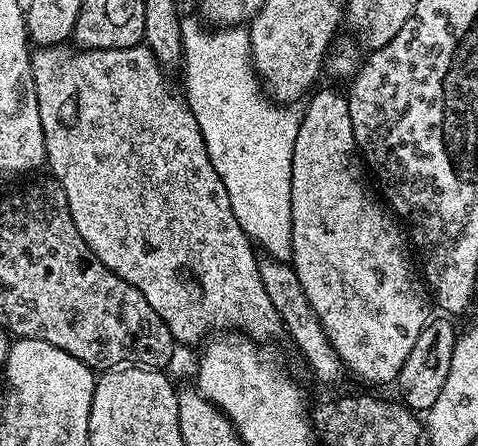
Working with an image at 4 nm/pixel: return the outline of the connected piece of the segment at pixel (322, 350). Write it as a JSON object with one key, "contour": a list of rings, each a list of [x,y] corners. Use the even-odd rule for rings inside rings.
{"contour":[[[266,256],[259,258],[259,271],[261,272],[261,284],[265,284],[265,292],[273,308],[277,308],[277,316],[281,316],[286,337],[295,341],[307,366],[323,382],[339,382],[345,375],[343,362],[337,356],[331,341],[325,336],[321,328],[321,320],[317,320],[317,312],[313,312],[313,306],[309,304],[309,296],[305,296],[305,288],[301,288],[301,280],[297,280],[297,272],[294,265],[287,262],[277,262],[274,258]]]}

